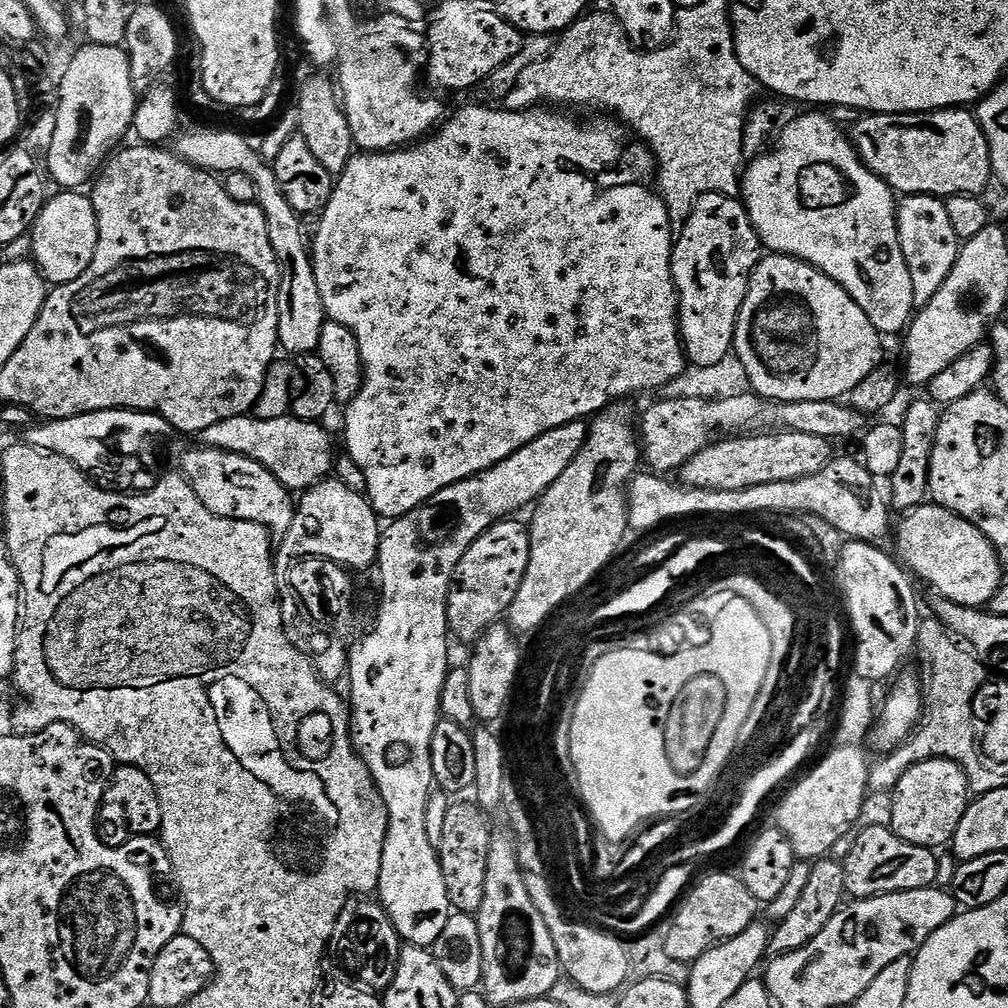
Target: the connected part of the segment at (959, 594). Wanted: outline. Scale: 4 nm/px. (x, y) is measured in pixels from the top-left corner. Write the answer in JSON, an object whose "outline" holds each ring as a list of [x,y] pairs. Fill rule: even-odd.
{"outline":[[[931,502],[913,508],[901,520],[904,521],[901,524],[899,521],[894,536],[894,544],[900,547],[899,559],[917,577],[920,575],[926,583],[932,584],[933,590],[940,592],[936,594],[971,608],[984,608],[992,601],[1005,576],[1000,569],[1002,558],[997,554],[985,529],[984,532],[980,529],[983,527],[965,520],[958,512],[951,512]]]}

